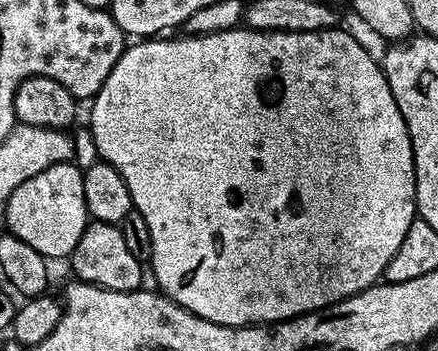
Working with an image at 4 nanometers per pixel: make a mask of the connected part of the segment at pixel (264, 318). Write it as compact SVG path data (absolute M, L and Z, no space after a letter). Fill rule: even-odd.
M243 25L235 31L211 31L209 35L189 34L188 39L164 39L168 37L148 37L143 41L136 41L133 45L125 46L122 57L110 69L110 77L102 85L102 89L91 100L92 106L92 143L101 160L111 163L118 173L122 173L122 181L126 181L126 189L130 189L132 206L146 217L146 225L150 229L150 245L152 258L150 260L150 275L156 278L155 286L169 299L173 299L179 307L202 317L206 321L214 321L218 325L227 327L250 327L253 325L271 325L283 323L286 319L296 319L299 315L309 315L311 311L320 311L332 303L342 301L351 295L381 282L386 265L390 265L390 257L398 253L398 245L402 245L402 237L406 237L406 229L418 217L416 210L416 170L414 169L414 153L412 152L412 138L406 129L406 121L398 109L398 101L394 101L394 93L390 93L388 78L383 70L372 63L368 63L368 51L360 47L356 39L344 39L340 29L331 31L254 31Z

